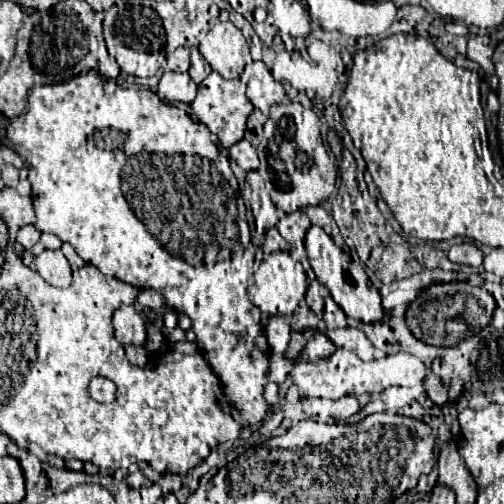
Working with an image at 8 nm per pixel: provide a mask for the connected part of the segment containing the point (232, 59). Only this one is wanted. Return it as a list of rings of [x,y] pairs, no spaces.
[[[219,21],[199,43],[199,53],[223,79],[237,79],[245,67],[243,47],[241,31],[231,21]]]

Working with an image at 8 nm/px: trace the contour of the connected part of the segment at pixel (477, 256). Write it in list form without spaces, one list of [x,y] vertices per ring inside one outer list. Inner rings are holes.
[[[451,245],[447,251],[447,259],[453,263],[461,263],[461,265],[469,265],[469,267],[481,267],[483,265],[483,255],[475,245]]]

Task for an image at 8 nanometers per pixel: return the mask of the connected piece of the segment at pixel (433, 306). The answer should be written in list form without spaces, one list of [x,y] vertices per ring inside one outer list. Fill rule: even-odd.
[[[465,281],[433,283],[413,299],[405,313],[405,323],[417,339],[435,347],[453,347],[473,335],[479,335],[491,321],[493,309],[493,297],[479,287],[473,287]]]

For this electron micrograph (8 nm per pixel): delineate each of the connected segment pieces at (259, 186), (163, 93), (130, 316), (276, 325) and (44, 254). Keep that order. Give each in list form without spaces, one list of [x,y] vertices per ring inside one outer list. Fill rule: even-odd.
[[[257,171],[247,173],[241,197],[246,205],[250,205],[257,233],[263,233],[275,227],[279,217],[271,203],[270,194],[265,189],[265,183]]]
[[[165,71],[159,79],[159,97],[167,99],[171,103],[191,103],[193,97],[197,95],[195,83],[189,79],[187,73],[179,71]]]
[[[133,305],[119,307],[113,313],[113,329],[115,329],[115,339],[121,345],[143,345],[147,339],[147,327],[133,309]]]
[[[281,315],[279,317],[269,317],[269,319],[265,319],[263,333],[265,333],[267,343],[273,349],[273,353],[283,355],[287,345],[289,345],[289,337],[291,337],[289,321],[285,317],[281,317]]]
[[[45,249],[33,259],[35,271],[53,287],[67,287],[71,283],[71,267],[63,253]]]

